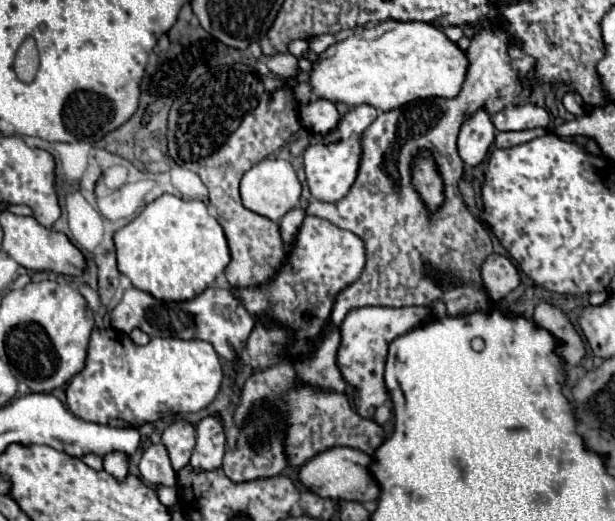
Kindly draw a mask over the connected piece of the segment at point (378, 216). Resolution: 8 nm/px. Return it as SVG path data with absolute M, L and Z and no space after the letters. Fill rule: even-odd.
M482 20L478 30L476 30L476 36L474 40L470 42L466 54L468 54L468 60L470 60L470 66L468 66L468 74L466 74L466 82L464 82L464 88L462 92L452 98L452 100L446 100L446 98L426 98L422 100L420 104L404 104L396 110L388 110L388 112L380 112L378 118L366 128L366 134L362 136L362 162L360 162L360 168L358 168L358 176L356 176L356 182L354 186L350 188L350 192L346 194L346 198L342 198L340 202L318 202L318 200L312 200L306 208L308 214L312 216L318 216L318 218L324 218L324 220L330 220L332 224L336 224L338 228L344 228L344 230L350 230L354 232L366 246L366 266L360 274L360 278L356 282L352 282L350 286L346 286L340 294L336 296L334 306L331 311L330 320L337 327L343 322L346 314L353 308L360 308L360 306L394 306L394 308L400 308L400 306L432 306L436 300L442 300L446 304L446 316L464 316L464 314L472 314L472 312L490 312L492 308L492 302L490 302L490 296L488 292L484 290L484 284L482 284L482 278L480 278L480 266L482 262L492 254L492 240L490 240L490 234L486 232L486 228L468 212L462 196L460 196L460 190L458 190L458 180L462 176L462 170L464 170L464 164L458 156L457 138L458 132L460 132L460 126L476 112L476 110L504 110L508 104L514 102L514 98L522 92L522 82L520 82L520 74L516 68L512 68L512 60L510 60L510 54L508 54L508 48L514 44L514 38L512 34L504 28L502 22L498 20ZM418 152L430 152L432 154L432 160L436 164L436 170L444 182L444 202L436 208L436 210L430 210L426 206L426 202L422 200L422 196L418 194L418 190L414 188L412 184L412 176L406 174L406 168L412 168L414 166L414 158L418 156Z

